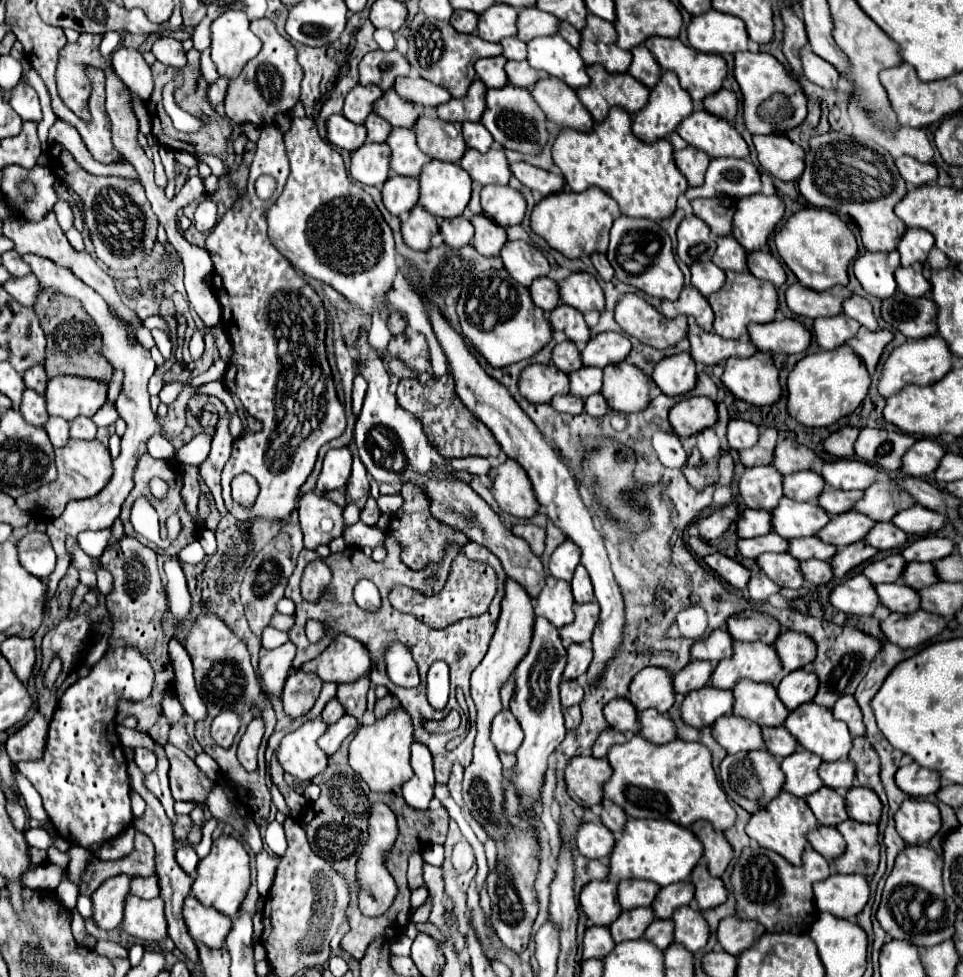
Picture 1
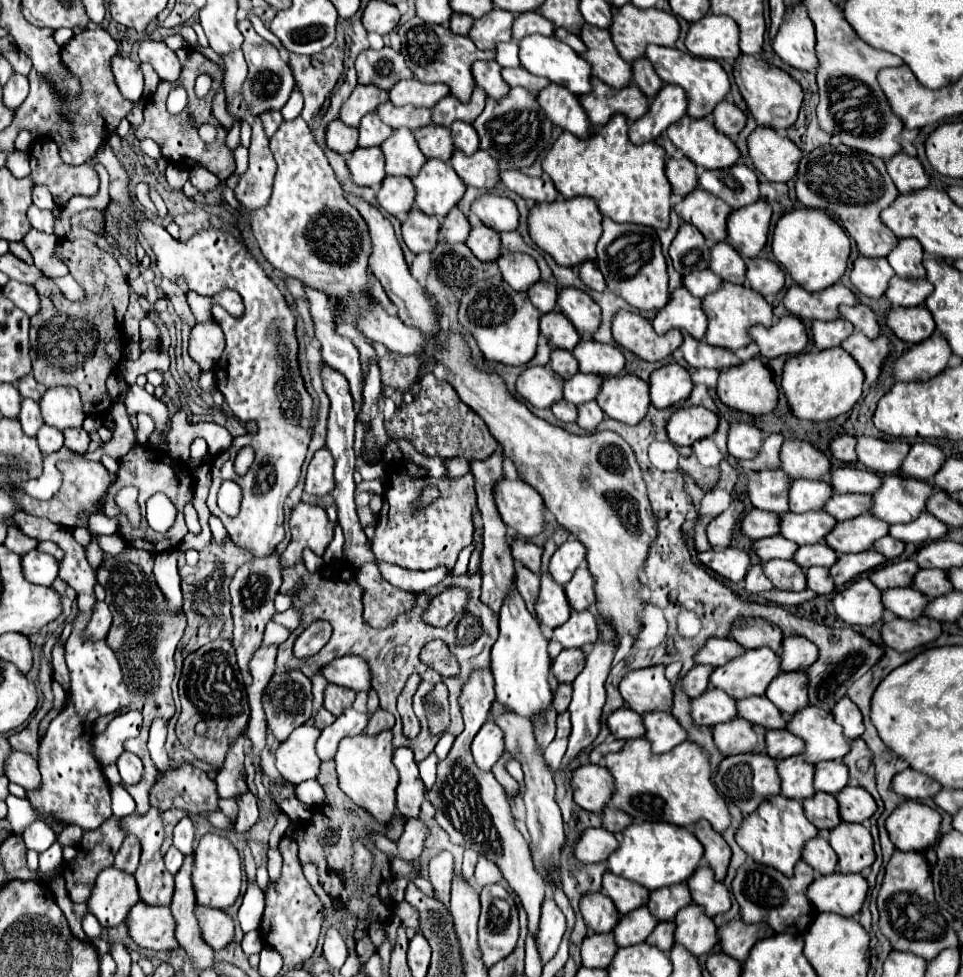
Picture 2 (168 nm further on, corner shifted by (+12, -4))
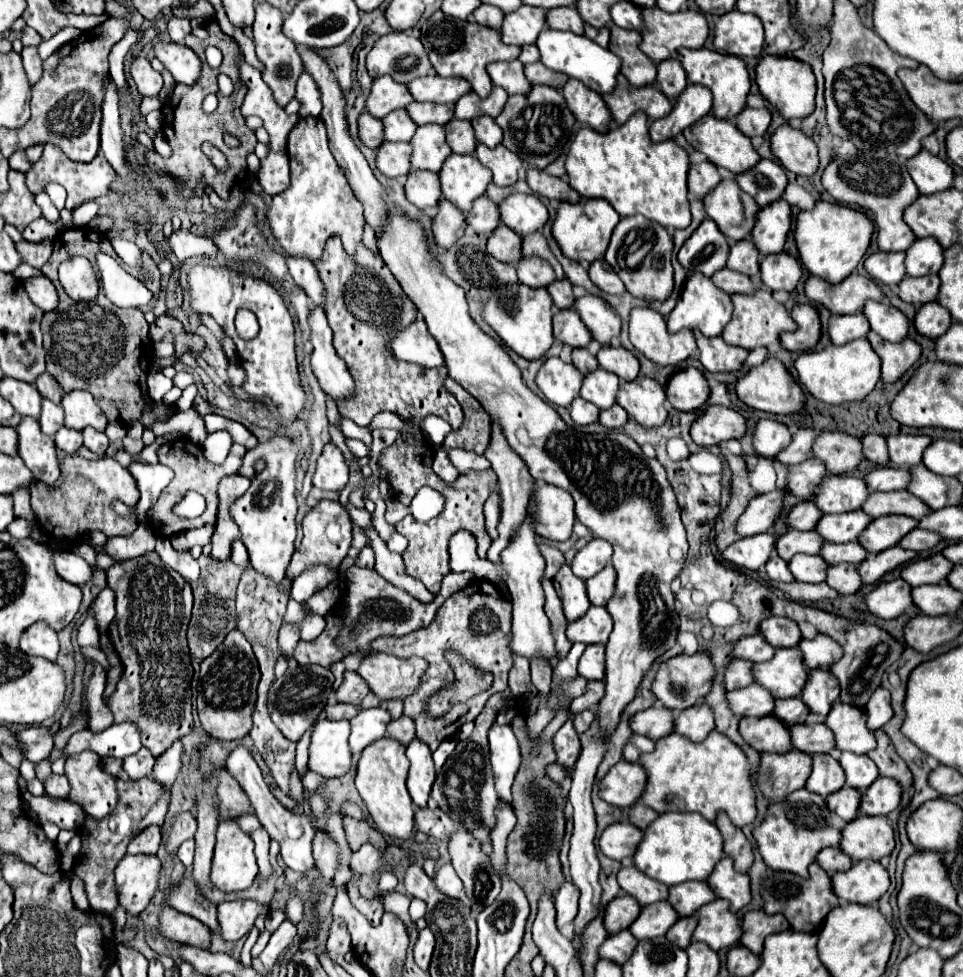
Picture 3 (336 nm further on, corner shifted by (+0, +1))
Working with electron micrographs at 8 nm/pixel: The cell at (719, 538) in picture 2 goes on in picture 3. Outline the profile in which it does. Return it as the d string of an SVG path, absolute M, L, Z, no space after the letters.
M774 490L752 498L744 514L736 522L736 532L742 538L766 532L772 526L772 522L780 516L782 496L784 496L784 490Z

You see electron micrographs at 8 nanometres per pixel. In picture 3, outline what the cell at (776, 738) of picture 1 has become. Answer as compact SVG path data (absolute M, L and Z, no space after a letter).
M796 724L790 726L792 746L804 754L824 754L834 748L832 732L824 728L824 724Z

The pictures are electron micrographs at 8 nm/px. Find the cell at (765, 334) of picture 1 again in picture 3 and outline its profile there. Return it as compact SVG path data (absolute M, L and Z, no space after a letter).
M796 304L792 308L792 320L798 324L794 332L782 332L780 342L790 352L806 352L820 340L820 318L814 306Z

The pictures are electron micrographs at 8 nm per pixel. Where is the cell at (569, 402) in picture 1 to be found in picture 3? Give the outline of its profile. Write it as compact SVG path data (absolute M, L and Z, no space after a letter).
M576 398L572 402L572 406L570 406L570 416L572 416L572 420L576 424L592 424L592 422L596 422L598 412L600 410L594 404L590 404L590 402L582 400L582 398Z

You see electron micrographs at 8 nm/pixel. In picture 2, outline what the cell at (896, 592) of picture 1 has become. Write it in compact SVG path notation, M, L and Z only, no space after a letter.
M898 587L898 589L888 589L882 593L884 607L894 611L902 619L916 619L924 615L924 605L928 605L928 597L922 593L916 593L912 587Z

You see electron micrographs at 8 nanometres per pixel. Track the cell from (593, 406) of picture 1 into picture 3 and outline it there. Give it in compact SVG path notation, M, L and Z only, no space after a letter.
M614 404L606 410L600 410L600 418L598 418L598 422L606 428L620 428L626 420L628 420L628 412L618 404Z

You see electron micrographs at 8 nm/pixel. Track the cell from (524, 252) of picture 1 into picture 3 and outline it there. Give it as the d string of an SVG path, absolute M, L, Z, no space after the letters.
M532 256L532 258L522 258L516 266L518 270L518 280L526 286L532 286L532 288L538 288L538 286L548 286L552 284L554 280L554 270L552 266L538 258L538 256Z

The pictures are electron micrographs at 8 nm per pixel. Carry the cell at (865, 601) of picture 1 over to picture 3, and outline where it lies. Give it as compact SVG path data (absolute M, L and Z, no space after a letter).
M900 578L892 582L878 582L874 590L866 594L864 604L878 618L884 618L884 620L898 618L912 604L910 588L912 586Z

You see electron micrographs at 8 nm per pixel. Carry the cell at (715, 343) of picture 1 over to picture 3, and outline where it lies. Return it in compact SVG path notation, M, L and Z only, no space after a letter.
M694 332L694 336L700 350L700 362L708 372L740 370L744 358L748 356L748 350L740 346L730 346L720 336L706 338L702 332Z

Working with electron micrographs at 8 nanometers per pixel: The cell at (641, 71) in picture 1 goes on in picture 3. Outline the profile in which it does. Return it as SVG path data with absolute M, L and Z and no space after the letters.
M668 58L656 64L658 68L658 76L656 76L656 86L670 98L674 100L688 84L686 80L686 72L682 68L682 64L676 58Z

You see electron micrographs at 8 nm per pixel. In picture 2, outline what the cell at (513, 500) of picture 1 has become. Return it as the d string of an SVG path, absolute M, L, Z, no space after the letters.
M502 479L496 485L496 503L504 523L518 535L530 539L544 531L544 499L526 481Z

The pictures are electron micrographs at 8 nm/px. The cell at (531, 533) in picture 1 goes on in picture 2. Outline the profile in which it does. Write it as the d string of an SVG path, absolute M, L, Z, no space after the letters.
M516 539L512 543L512 557L516 561L520 561L524 567L528 567L530 571L538 573L540 571L540 559L542 559L542 549L536 547L534 543L526 541L526 539Z

